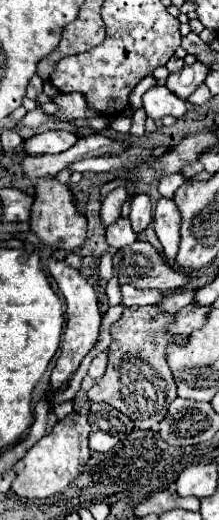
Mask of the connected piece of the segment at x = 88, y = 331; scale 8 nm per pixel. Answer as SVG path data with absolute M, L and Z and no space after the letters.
M50 257L48 259L48 271L56 279L58 289L62 291L62 295L66 299L66 313L68 313L68 321L66 321L66 329L64 329L64 337L62 337L62 347L60 347L60 357L56 359L56 367L52 371L52 381L50 381L52 389L58 391L72 377L72 373L78 369L78 365L84 359L84 355L98 341L98 331L100 331L100 319L102 317L98 313L96 291L78 269L72 269L62 259Z

